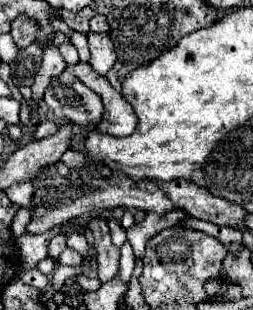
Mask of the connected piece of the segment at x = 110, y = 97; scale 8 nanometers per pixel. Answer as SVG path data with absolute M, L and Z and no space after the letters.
M88 63L70 65L68 71L72 71L86 87L90 87L102 97L104 117L102 117L102 123L98 125L98 131L110 133L112 137L134 133L138 125L138 115L134 113L132 105L122 97L122 93L118 93L104 75L94 73Z

